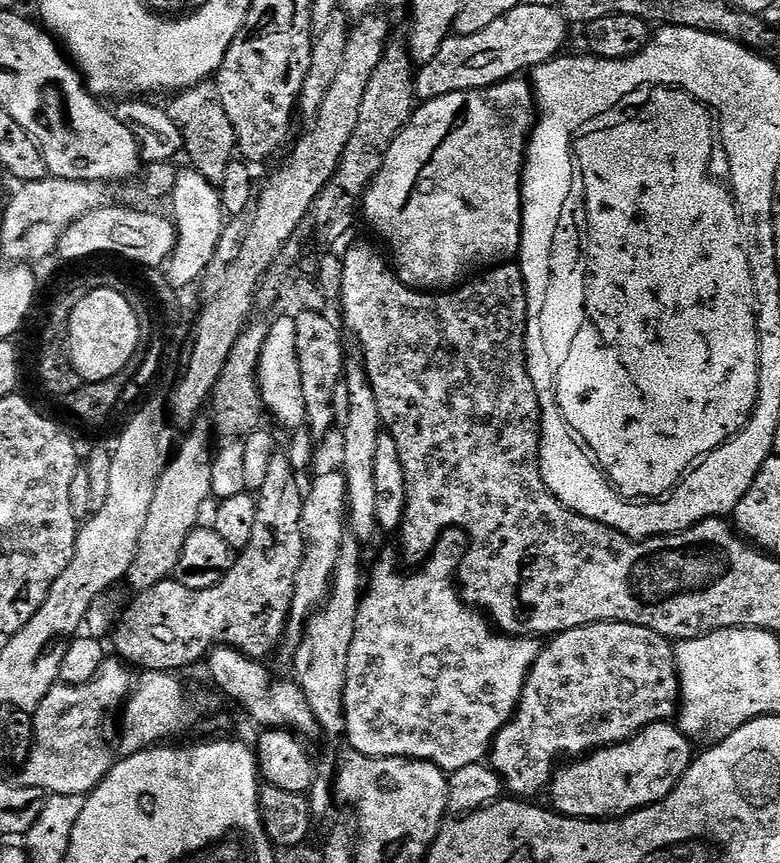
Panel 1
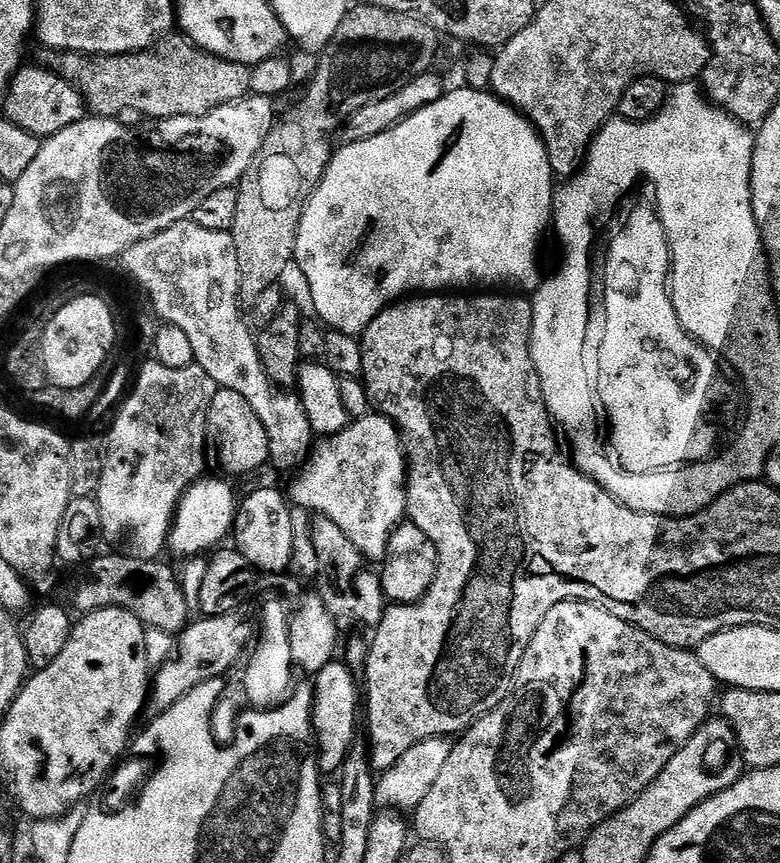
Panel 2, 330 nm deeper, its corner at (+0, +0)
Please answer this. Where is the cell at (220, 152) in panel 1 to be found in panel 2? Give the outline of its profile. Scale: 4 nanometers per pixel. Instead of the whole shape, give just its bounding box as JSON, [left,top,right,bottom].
[39,34,252,121]

